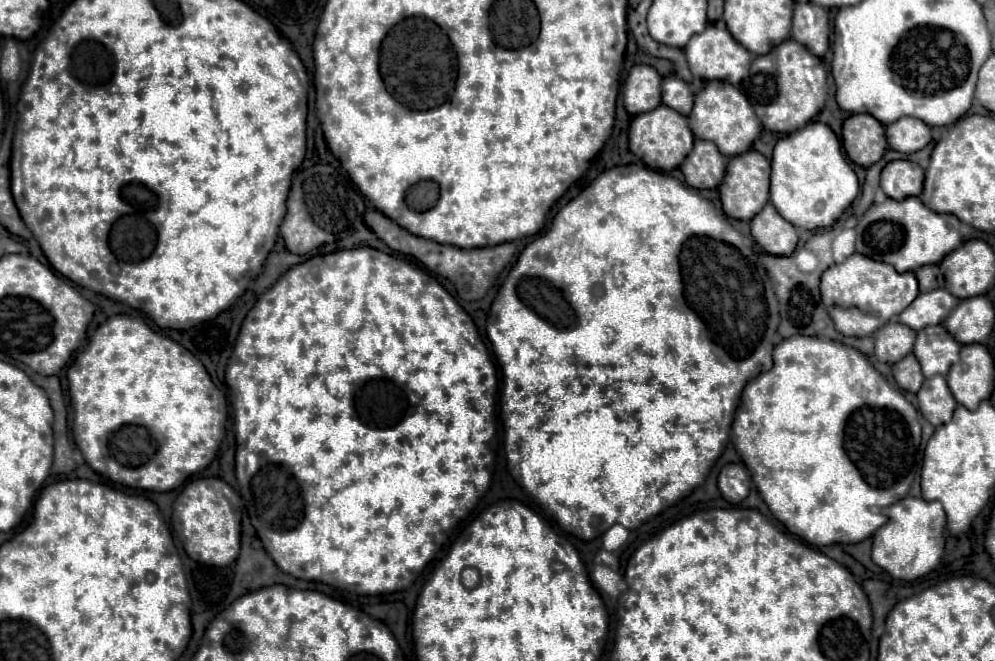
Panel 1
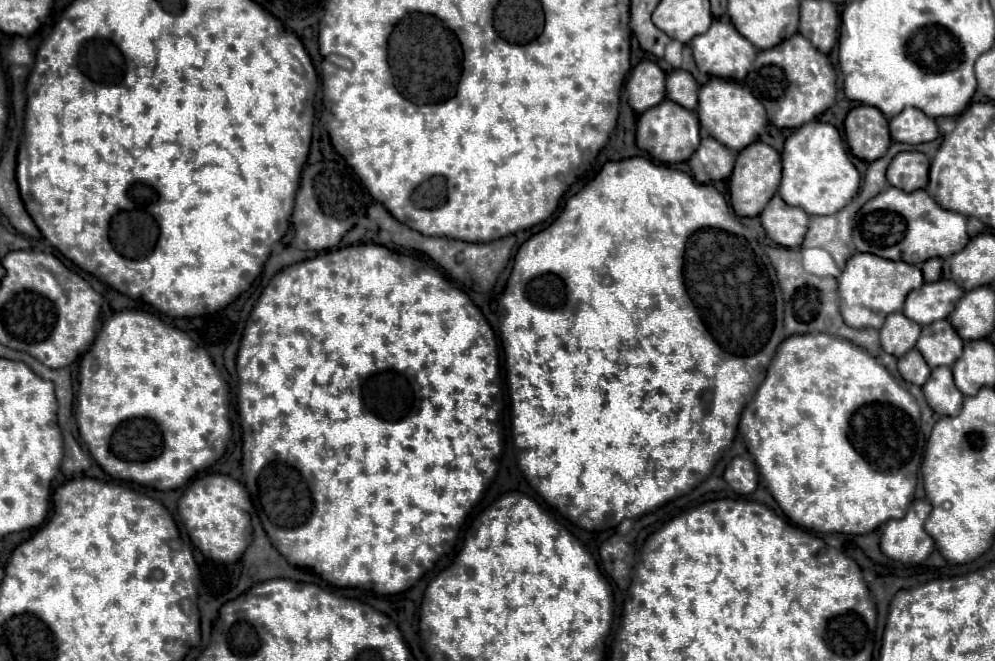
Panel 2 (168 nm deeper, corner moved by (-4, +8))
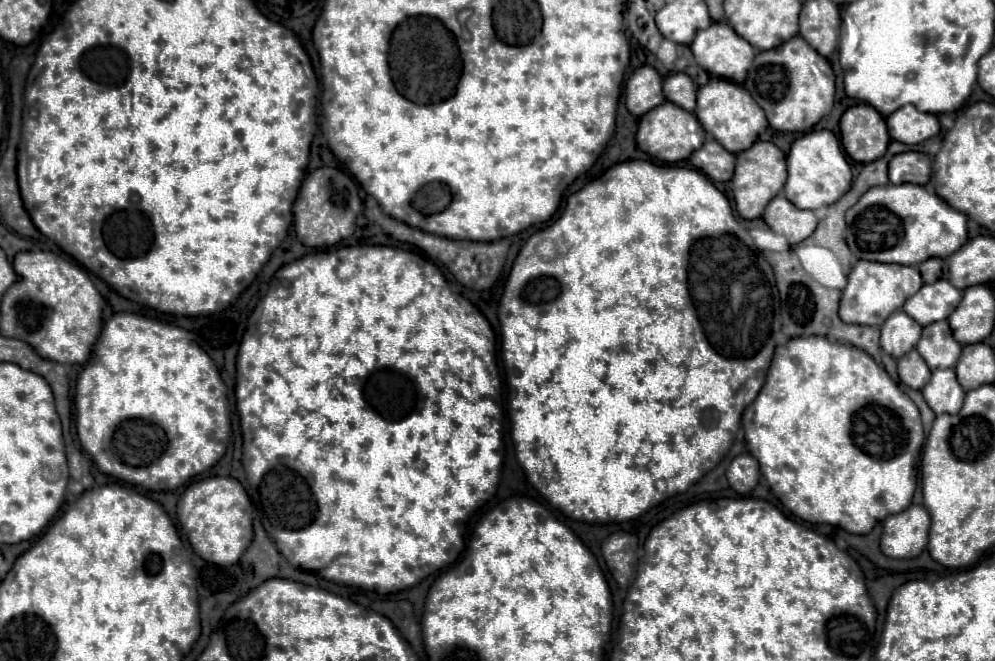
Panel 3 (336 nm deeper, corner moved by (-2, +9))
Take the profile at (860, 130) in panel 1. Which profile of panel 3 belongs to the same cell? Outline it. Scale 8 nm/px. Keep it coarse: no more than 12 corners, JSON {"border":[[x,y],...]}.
{"border":[[867,104],[841,116],[841,144],[855,162],[887,152],[885,120]]}

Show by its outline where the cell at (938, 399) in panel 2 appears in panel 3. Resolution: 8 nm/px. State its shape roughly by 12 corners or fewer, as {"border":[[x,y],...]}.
{"border":[[953,368],[933,370],[923,388],[935,414],[957,414],[965,390]]}

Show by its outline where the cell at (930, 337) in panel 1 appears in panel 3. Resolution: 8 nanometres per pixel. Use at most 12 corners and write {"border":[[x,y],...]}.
{"border":[[947,322],[923,328],[917,352],[931,370],[953,368],[961,344]]}

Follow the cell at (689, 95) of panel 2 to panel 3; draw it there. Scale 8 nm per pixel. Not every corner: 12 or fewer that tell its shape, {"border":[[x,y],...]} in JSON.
{"border":[[683,74],[663,80],[669,102],[693,112],[697,86]]}

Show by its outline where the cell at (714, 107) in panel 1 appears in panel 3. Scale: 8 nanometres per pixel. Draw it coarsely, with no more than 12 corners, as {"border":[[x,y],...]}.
{"border":[[711,78],[695,116],[725,150],[753,146],[765,112],[743,86]]}

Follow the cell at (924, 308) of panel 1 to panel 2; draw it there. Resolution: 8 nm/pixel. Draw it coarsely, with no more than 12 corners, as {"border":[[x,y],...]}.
{"border":[[941,279],[911,291],[903,313],[919,325],[947,319],[963,289]]}

